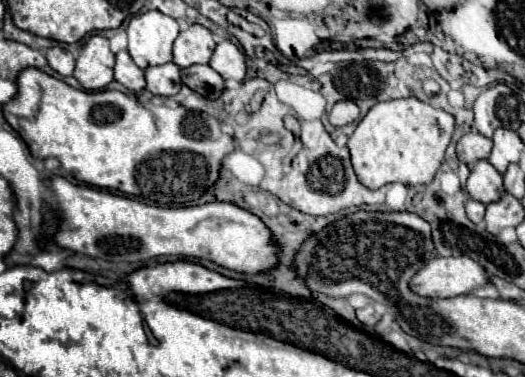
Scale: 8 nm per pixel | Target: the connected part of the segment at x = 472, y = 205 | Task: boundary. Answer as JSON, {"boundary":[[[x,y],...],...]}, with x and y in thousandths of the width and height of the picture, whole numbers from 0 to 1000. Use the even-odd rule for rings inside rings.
{"boundary":[[[890,525],[890,536],[886,536],[886,557],[890,557],[890,573],[893,573],[893,584],[897,584],[897,589],[905,589],[905,594],[916,594],[916,589],[920,589],[924,541],[916,541],[916,536],[909,536],[909,531]]]}

